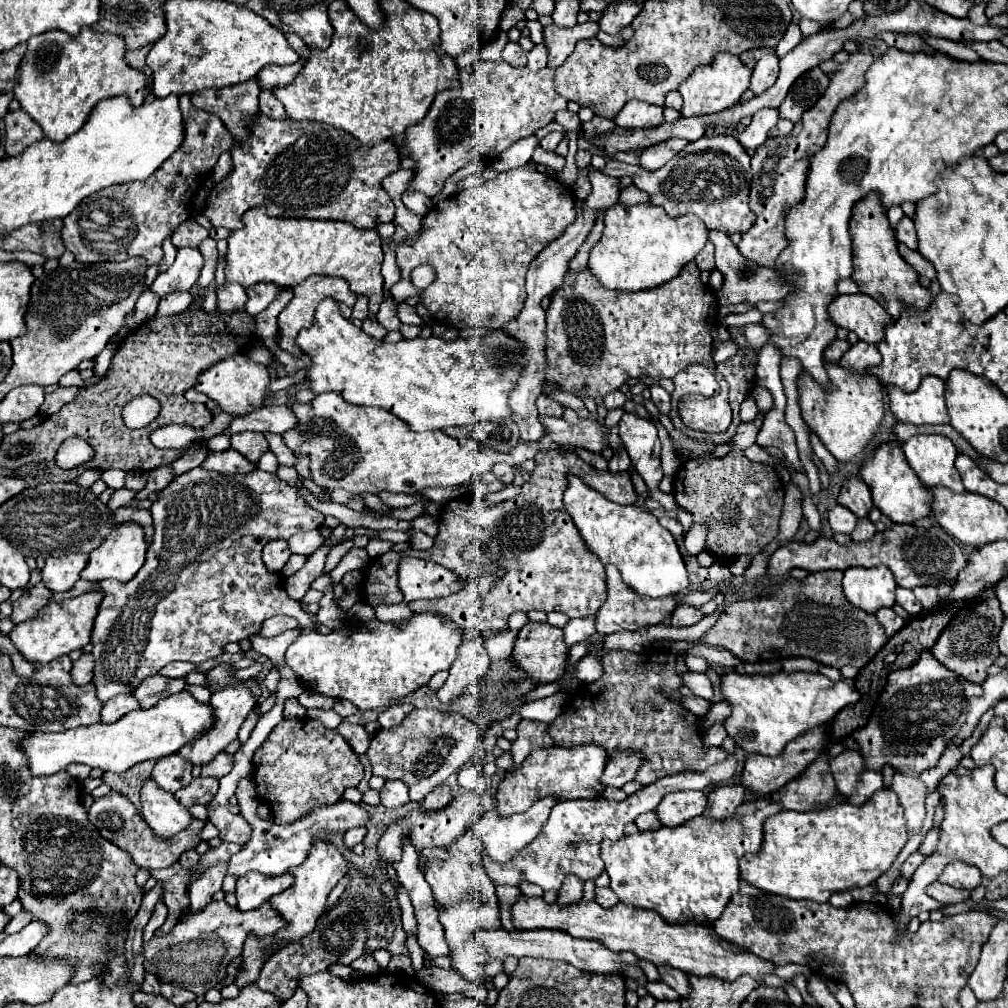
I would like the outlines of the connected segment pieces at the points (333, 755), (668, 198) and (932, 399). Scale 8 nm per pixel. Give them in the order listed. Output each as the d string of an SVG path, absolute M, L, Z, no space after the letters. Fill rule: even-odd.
M318 719L282 721L268 735L252 759L254 783L260 799L268 803L274 823L294 823L313 808L341 800L345 789L356 787L364 777L364 767L348 741L334 729L324 727ZM298 765L330 765L330 767L298 767Z
M732 135L702 137L694 143L688 143L674 159L656 171L646 171L640 165L626 165L616 159L608 159L602 173L612 177L628 175L638 189L650 195L650 203L664 207L670 217L694 213L708 229L716 229L726 235L744 233L756 221L756 215L748 205L752 183L750 153Z
M930 375L914 393L904 393L898 387L886 387L886 391L890 397L890 411L898 421L912 425L948 423L942 379Z

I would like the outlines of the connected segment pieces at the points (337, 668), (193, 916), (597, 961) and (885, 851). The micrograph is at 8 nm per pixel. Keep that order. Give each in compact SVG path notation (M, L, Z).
M414 613L406 623L382 623L376 617L366 625L350 625L322 635L302 629L286 651L286 663L302 679L304 689L352 701L358 709L384 709L392 701L426 685L430 677L454 663L462 643L462 629L438 613Z
M212 901L210 905L216 905L216 909L206 907L202 911L194 911L192 907L184 907L170 933L144 941L144 969L156 975L160 983L174 983L182 989L190 989L196 995L204 995L208 989L216 987L228 977L226 969L232 959L242 953L242 943L250 937L250 933L274 935L274 931L286 927L286 919L282 919L282 915L270 907L270 901L246 913L226 905L224 901Z
M504 927L498 929L482 929L478 931L478 943L482 943L482 947L486 949L486 953L492 959L500 959L504 961L506 957L540 957L540 959L560 959L566 961L574 967L578 967L580 971L588 971L588 973L622 973L622 965L636 965L638 957L632 953L614 953L606 947L602 947L596 941L588 941L588 939L576 939L564 931L556 931L556 929L532 929L532 931L508 931Z
M892 789L876 791L860 807L840 803L810 815L780 811L764 821L760 851L740 858L740 877L776 895L826 903L832 893L866 887L884 875L906 841L904 811Z

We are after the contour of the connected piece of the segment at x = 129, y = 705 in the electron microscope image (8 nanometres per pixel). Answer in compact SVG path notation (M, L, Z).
M122 693L122 695L116 695L114 699L106 701L104 703L104 709L102 709L102 723L114 723L118 721L122 715L134 711L134 709L140 709L140 703L138 699L134 699L132 693Z

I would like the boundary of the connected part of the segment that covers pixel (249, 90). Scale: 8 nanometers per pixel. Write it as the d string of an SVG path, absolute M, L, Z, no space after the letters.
M248 79L246 83L238 83L238 87L222 87L222 89L206 89L196 91L192 95L192 105L218 115L228 131L236 139L246 139L246 123L258 115L258 79Z

